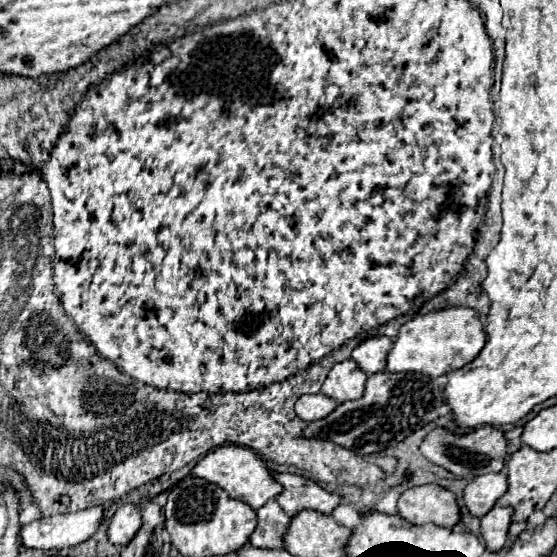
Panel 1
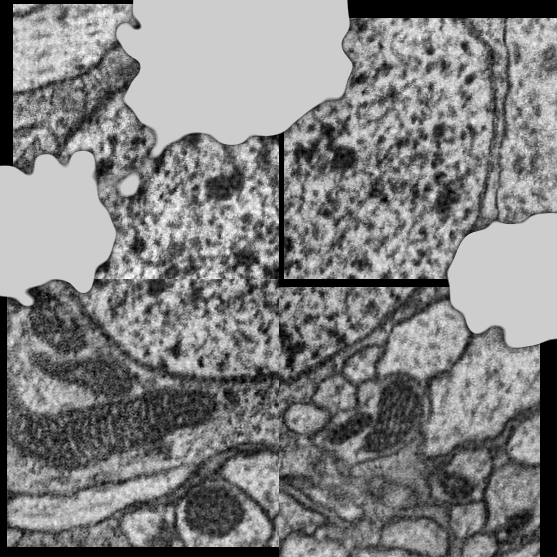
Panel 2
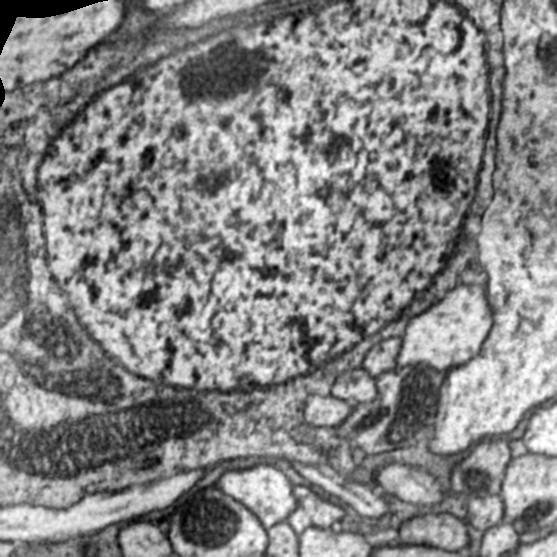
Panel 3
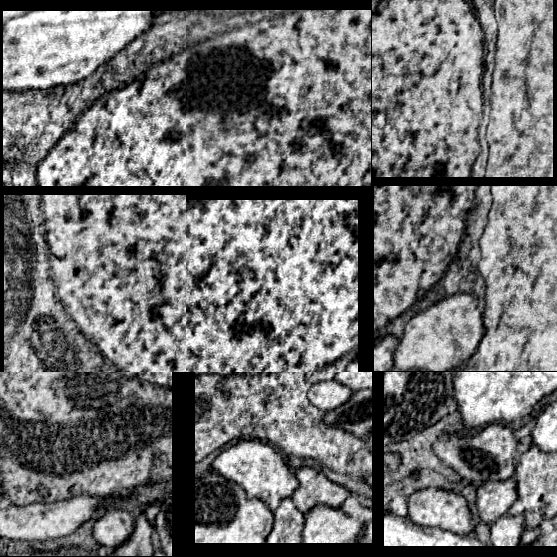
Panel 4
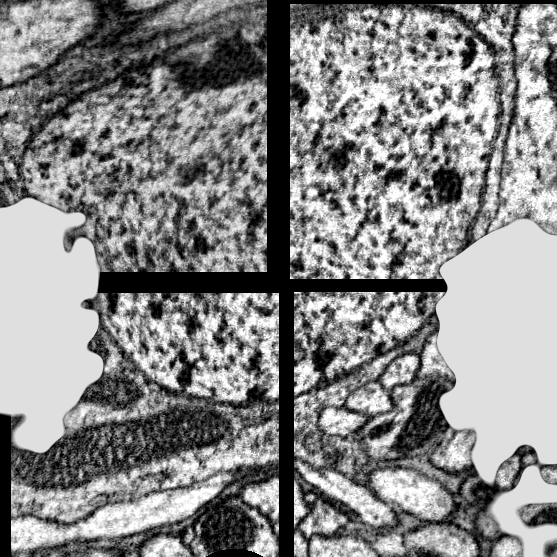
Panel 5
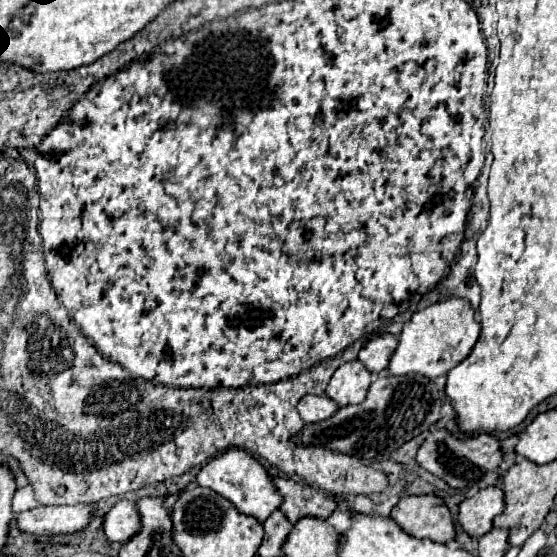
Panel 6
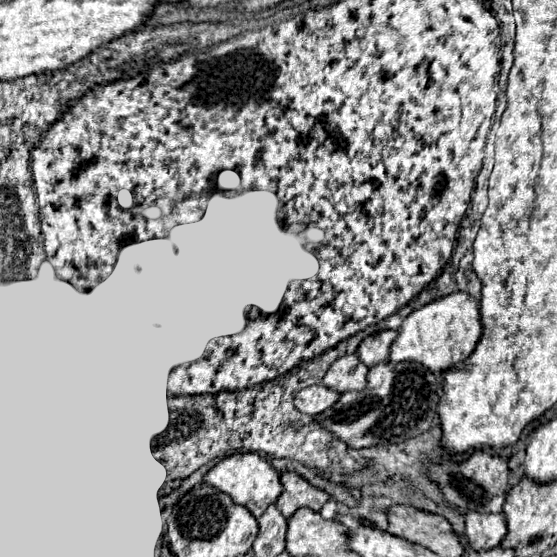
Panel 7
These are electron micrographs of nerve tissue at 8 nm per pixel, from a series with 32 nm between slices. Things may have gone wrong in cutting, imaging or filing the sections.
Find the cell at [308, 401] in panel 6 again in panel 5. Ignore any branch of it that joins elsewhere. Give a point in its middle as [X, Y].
[336, 422]

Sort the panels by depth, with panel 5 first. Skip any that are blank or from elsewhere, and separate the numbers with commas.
5, 3, 2, 7, 4, 1, 6

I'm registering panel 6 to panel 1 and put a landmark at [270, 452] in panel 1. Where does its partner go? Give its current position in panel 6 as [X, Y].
[275, 458]

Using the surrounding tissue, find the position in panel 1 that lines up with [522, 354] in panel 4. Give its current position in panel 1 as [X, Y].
[526, 361]

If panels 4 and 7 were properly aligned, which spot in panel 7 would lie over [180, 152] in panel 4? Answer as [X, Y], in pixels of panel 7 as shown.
[189, 141]

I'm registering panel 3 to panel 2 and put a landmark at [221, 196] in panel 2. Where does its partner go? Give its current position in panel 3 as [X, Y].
[209, 193]

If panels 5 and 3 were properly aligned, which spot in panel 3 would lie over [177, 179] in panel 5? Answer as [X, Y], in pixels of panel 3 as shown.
[199, 191]

